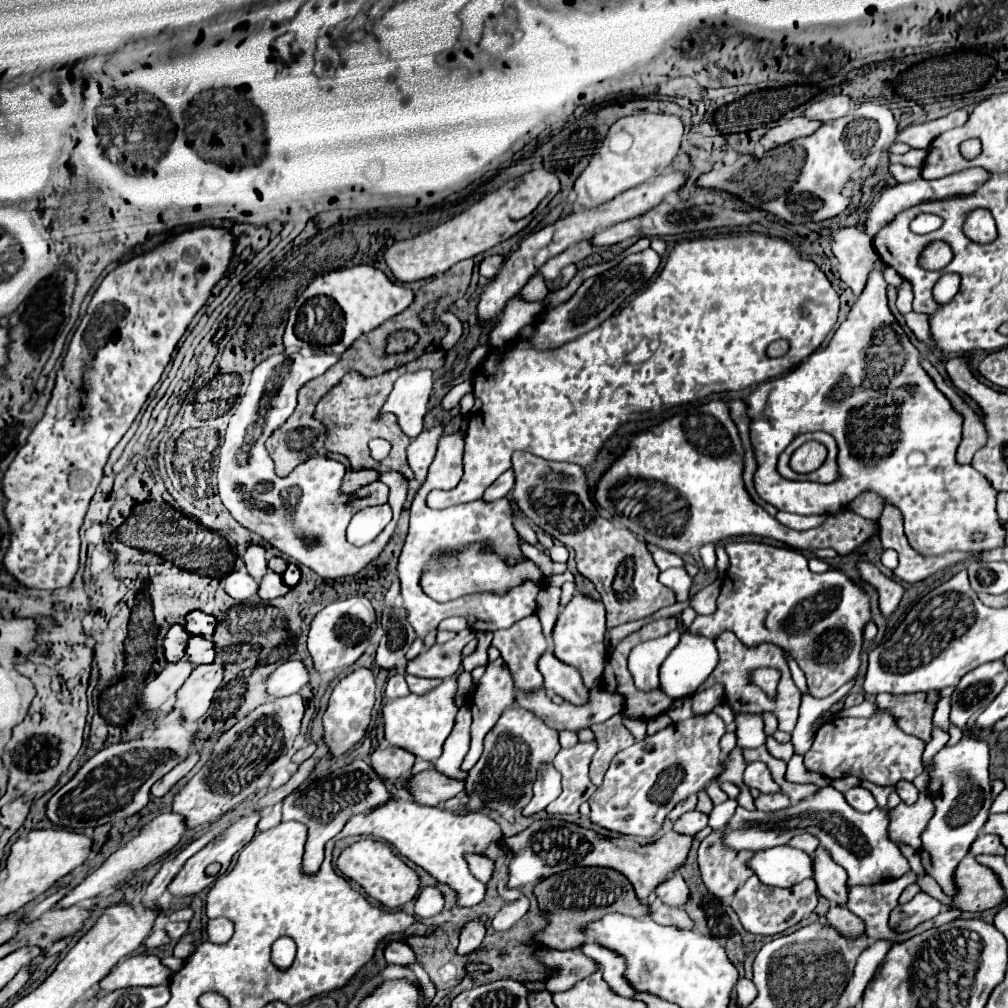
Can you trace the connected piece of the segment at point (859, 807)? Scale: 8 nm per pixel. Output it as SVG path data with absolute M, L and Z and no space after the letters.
M854 787L854 789L846 791L844 797L860 813L868 813L868 811L872 811L876 807L876 801L874 801L872 793L868 789L864 789L864 787Z

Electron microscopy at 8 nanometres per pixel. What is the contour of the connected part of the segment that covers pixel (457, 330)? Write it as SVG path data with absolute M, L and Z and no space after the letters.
M446 309L446 311L442 313L440 321L446 323L446 335L444 335L444 339L442 339L442 347L448 351L448 349L452 349L452 347L456 345L456 341L460 339L460 335L462 335L462 323L460 323L460 319L458 319L450 309Z

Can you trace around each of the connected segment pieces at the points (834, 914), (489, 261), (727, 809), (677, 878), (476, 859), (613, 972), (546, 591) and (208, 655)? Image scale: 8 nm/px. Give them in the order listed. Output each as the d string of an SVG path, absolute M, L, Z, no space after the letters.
M830 907L826 913L828 923L844 937L860 937L864 935L864 923L860 917L850 913L846 907Z
M490 255L490 257L484 257L482 263L480 263L480 275L492 279L492 277L498 273L498 269L500 269L502 263L504 263L504 257L502 257L502 255Z
M728 799L728 801L724 801L724 803L720 803L720 805L716 805L714 809L712 809L712 813L710 813L710 827L716 831L716 829L722 829L728 821L730 821L730 817L734 815L734 809L738 807L738 803L734 801L734 799Z
M672 871L672 875L668 875L668 879L660 883L660 887L656 887L656 895L666 905L682 907L688 901L688 885L678 871Z
M468 853L466 859L468 859L468 865L470 865L472 875L474 875L478 881L486 883L486 881L490 879L490 875L492 875L492 861L490 861L490 859L484 859L482 855L472 855L472 853Z
M584 943L582 947L578 947L578 951L582 951L586 957L594 959L594 963L602 969L604 973L604 981L608 983L608 987L612 987L612 991L616 991L616 995L620 997L632 997L636 991L628 985L628 981L624 979L624 959L596 943Z
M546 585L542 587L540 595L536 597L538 603L538 617L542 623L542 631L546 639L552 639L552 627L560 615L560 587Z
M190 637L190 643L186 647L186 657L192 659L194 665L208 665L214 661L216 651L208 637Z

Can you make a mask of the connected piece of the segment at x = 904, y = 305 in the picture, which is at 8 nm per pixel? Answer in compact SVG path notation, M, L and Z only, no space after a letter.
M902 281L902 287L900 287L898 299L896 299L896 307L902 315L912 311L912 285L908 281Z

